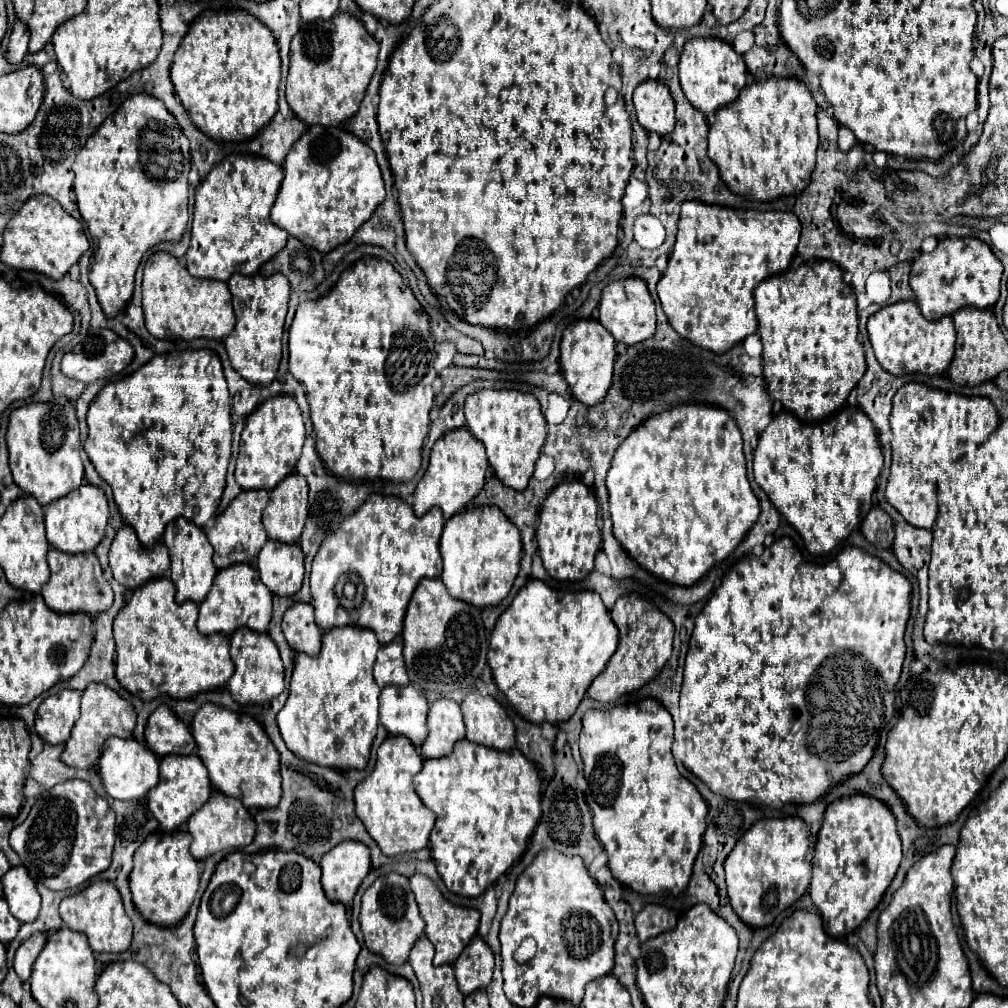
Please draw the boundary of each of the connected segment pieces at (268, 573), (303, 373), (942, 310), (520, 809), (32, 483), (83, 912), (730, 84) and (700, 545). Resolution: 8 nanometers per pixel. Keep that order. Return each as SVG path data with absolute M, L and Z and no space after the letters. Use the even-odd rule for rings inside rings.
M268 540L256 558L260 580L276 596L294 596L304 580L304 556L298 544Z
M362 256L348 270L342 272L340 280L330 290L330 294L326 294L324 298L312 300L312 302L300 302L294 322L290 326L288 346L290 346L290 374L298 382L302 382L302 386L306 388L306 396L308 396L308 404L310 404L310 420L312 420L314 434L316 434L316 452L320 454L328 472L334 476L346 478L346 480L372 480L372 478L382 478L382 480L392 480L392 482L412 480L416 476L416 472L420 470L420 450L422 450L422 442L430 430L428 414L434 404L432 382L436 378L436 370L434 370L436 352L434 352L434 338L430 334L430 316L422 310L414 292L404 282L404 278L394 270L394 266L382 258Z
M942 238L934 252L920 254L912 262L910 288L926 320L940 320L952 316L964 306L992 308L1000 296L1002 262L994 256L990 246L978 238Z
M464 738L452 754L426 758L422 770L414 776L414 788L436 814L430 852L438 874L450 892L468 898L480 896L524 854L542 814L540 774L516 748L494 750Z
M66 396L52 398L48 402L36 402L16 408L10 414L6 442L10 450L10 470L14 482L42 506L68 496L84 480L80 428L76 408Z
M100 880L82 892L64 898L60 904L60 916L70 930L88 936L90 948L94 952L126 952L132 944L132 920L126 916L120 892L112 882Z
M692 38L684 46L684 52L680 56L680 84L686 94L686 98L698 108L704 116L712 116L716 108L732 104L740 92L746 86L746 74L748 68L744 64L744 58L732 48L732 44L718 40L718 38Z
M688 404L688 406L674 406L664 412L652 414L644 424L640 424L616 450L612 466L606 476L606 486L610 494L610 518L614 524L614 538L622 544L622 548L628 552L630 558L634 558L640 566L644 566L648 572L660 576L666 582L678 584L678 586L692 586L696 584L716 562L724 560L748 534L748 530L756 524L760 516L760 502L756 494L750 488L748 476L746 476L746 462L742 452L742 434L738 424L732 420L732 416L726 410L720 410L718 406L700 406L700 404Z

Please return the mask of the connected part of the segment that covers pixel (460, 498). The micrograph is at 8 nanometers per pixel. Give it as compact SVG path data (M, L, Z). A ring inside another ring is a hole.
M456 428L456 432L444 432L430 452L430 466L414 492L414 514L424 516L432 506L442 508L444 516L454 516L462 506L466 506L484 486L488 470L488 458L484 444L480 444L468 428Z

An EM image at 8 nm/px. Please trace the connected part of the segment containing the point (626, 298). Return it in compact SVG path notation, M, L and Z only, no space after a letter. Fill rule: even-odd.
M614 280L604 286L600 298L600 322L620 344L636 344L646 340L656 330L656 304L644 280Z

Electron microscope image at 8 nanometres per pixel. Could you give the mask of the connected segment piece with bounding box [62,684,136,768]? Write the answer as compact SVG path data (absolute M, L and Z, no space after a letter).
M90 684L82 694L82 716L74 724L72 736L64 744L62 760L74 768L96 768L104 740L108 736L132 738L134 726L136 726L136 710L128 700L124 700L118 692L114 692L104 684Z

